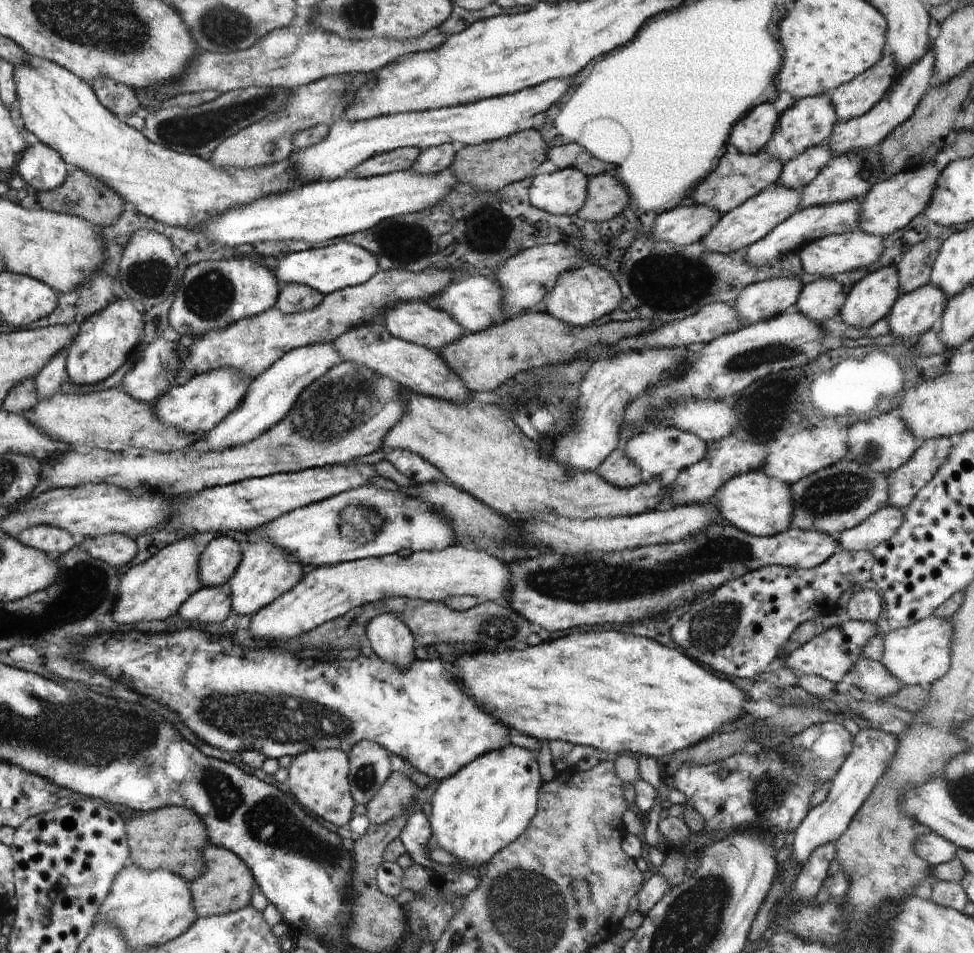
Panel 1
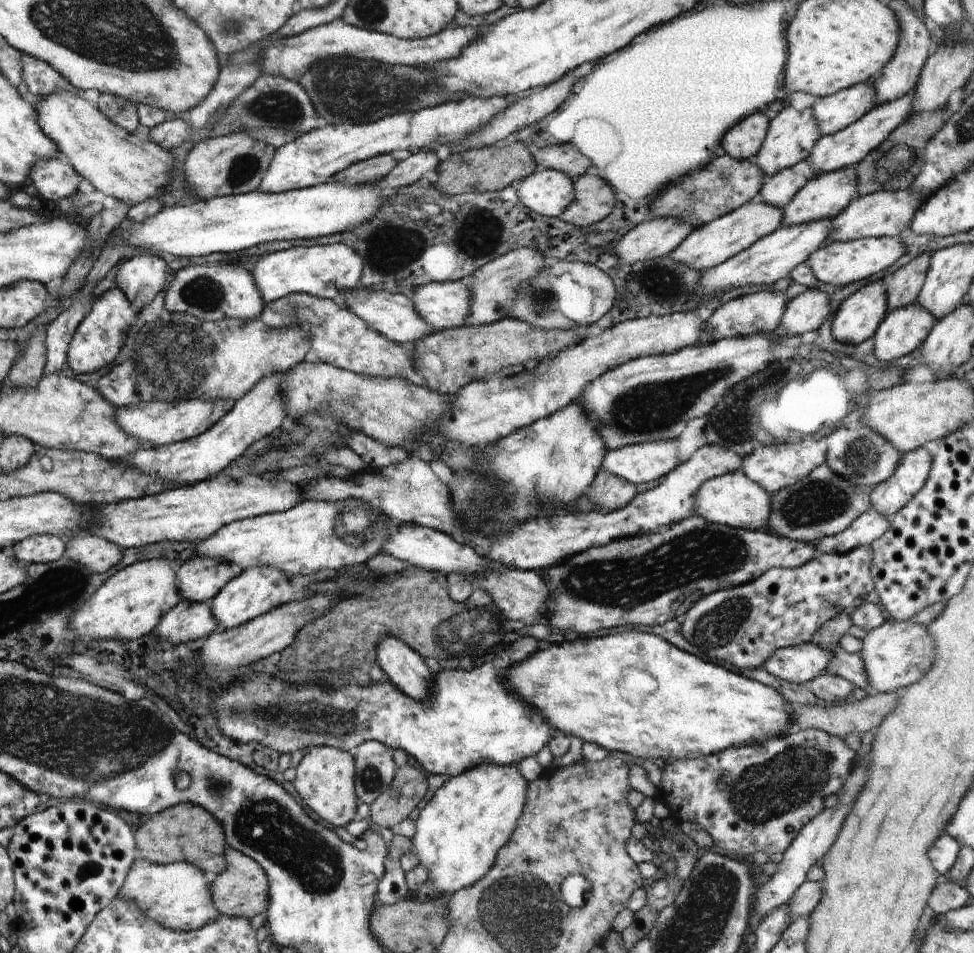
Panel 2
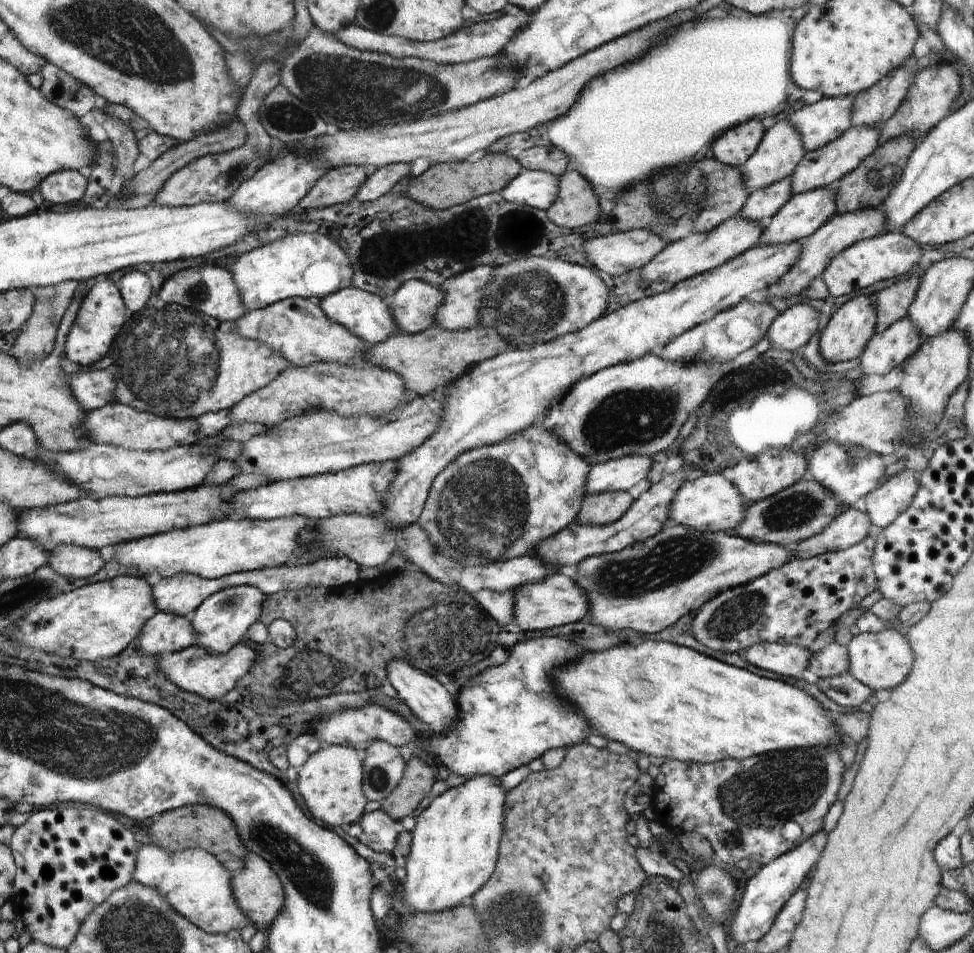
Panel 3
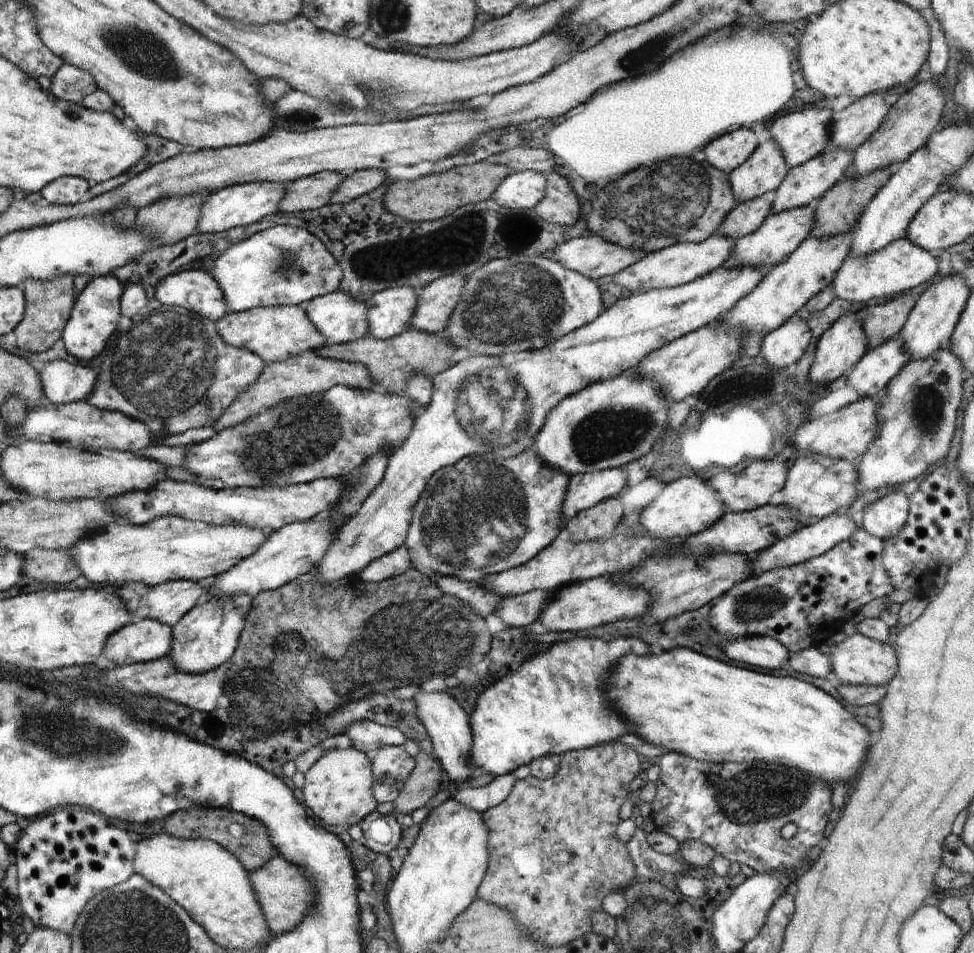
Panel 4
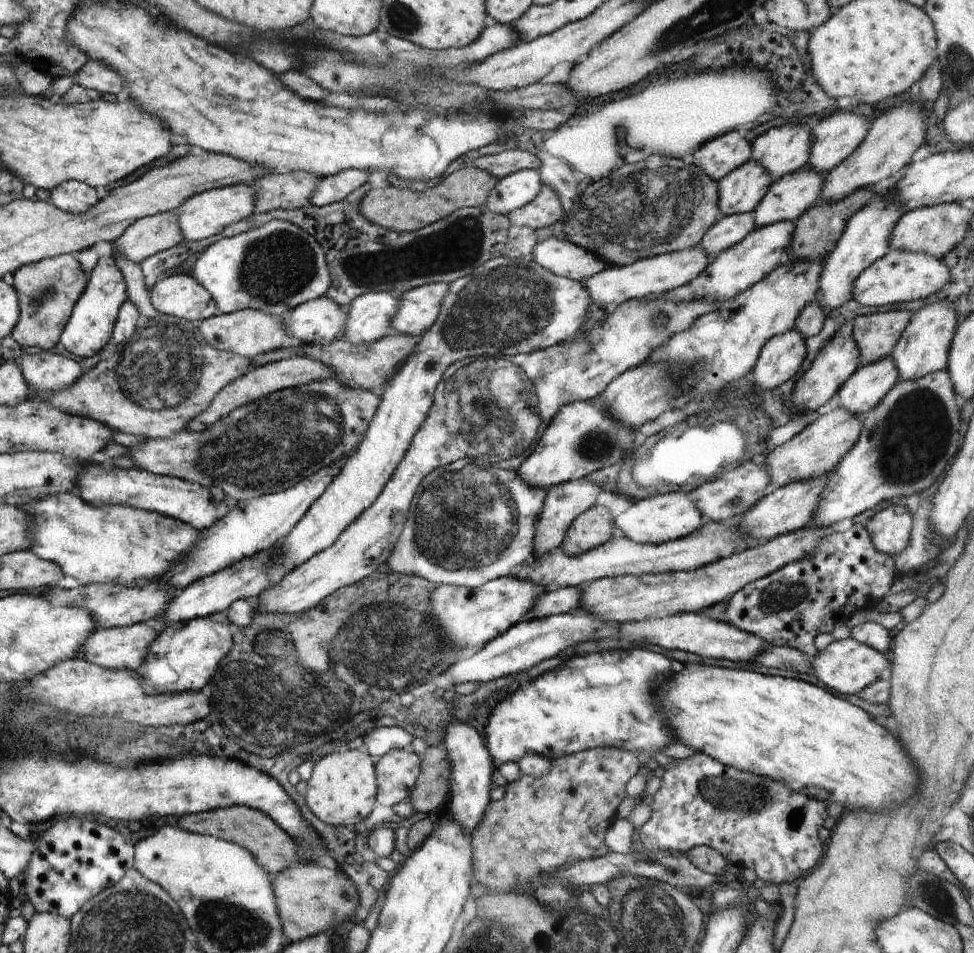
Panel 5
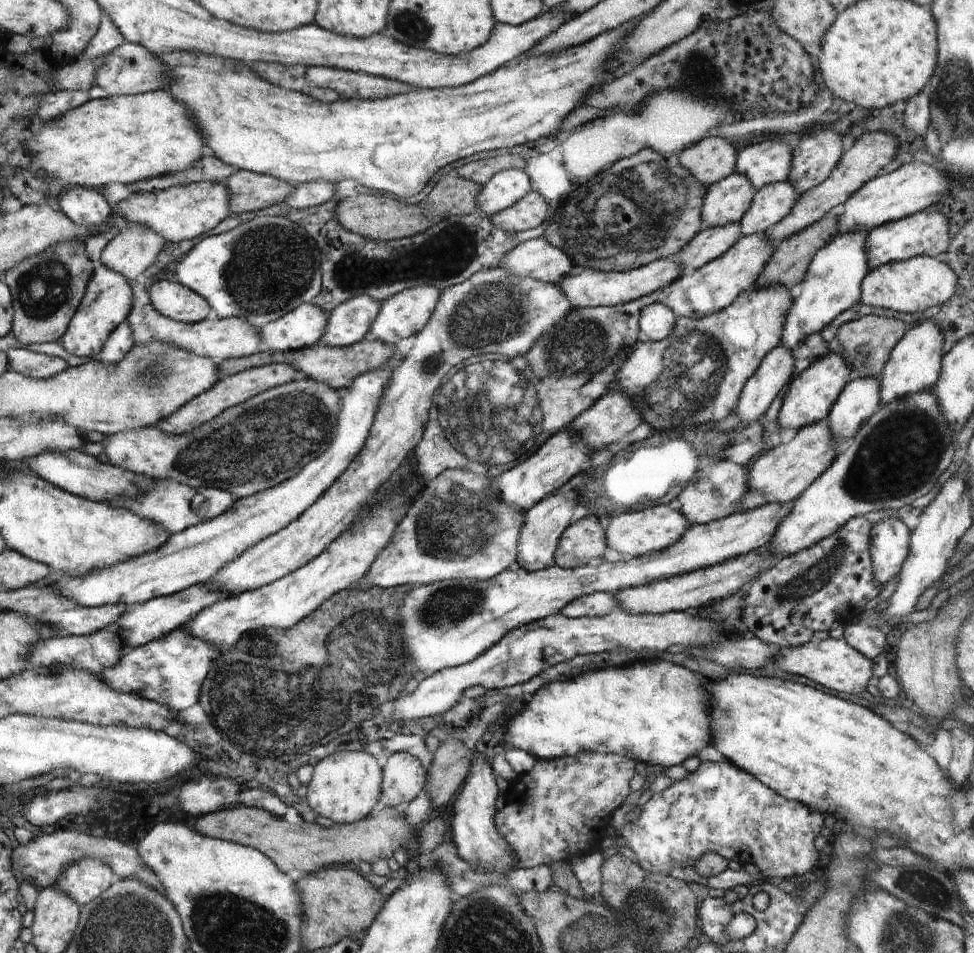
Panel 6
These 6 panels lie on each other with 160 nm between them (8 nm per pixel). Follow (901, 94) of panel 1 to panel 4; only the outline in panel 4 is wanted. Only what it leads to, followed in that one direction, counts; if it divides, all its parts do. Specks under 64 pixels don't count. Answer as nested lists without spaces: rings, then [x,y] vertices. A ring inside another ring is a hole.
[[[830,144],[826,146],[822,154],[817,154],[800,166],[792,167],[775,190],[773,212],[779,213],[798,208],[810,203],[811,200],[820,199],[827,190],[844,178],[847,169],[851,166],[854,153],[852,149],[841,149],[839,146]]]

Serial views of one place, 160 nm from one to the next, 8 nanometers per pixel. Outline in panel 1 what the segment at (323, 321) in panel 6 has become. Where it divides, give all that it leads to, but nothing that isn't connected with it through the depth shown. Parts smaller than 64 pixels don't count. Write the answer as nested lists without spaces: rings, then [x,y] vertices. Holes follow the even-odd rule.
[[[402,301],[396,307],[387,309],[383,320],[384,326],[392,336],[414,343],[431,351],[440,351],[443,346],[456,342],[467,331],[445,310],[432,306],[424,301]]]

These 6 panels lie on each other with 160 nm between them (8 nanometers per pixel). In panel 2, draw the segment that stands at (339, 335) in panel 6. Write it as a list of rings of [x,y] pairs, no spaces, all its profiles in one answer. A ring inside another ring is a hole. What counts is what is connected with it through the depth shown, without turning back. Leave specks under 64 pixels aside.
[[[462,281],[430,282],[409,291],[414,310],[430,328],[440,331],[466,325],[470,314],[470,288]]]

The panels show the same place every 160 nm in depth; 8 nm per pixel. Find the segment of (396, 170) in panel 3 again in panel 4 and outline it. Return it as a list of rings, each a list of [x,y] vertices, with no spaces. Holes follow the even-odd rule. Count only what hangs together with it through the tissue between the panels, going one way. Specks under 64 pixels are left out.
[[[366,169],[355,171],[346,176],[339,189],[332,195],[332,203],[342,203],[356,200],[362,195],[372,192],[382,183],[389,181],[385,169]]]

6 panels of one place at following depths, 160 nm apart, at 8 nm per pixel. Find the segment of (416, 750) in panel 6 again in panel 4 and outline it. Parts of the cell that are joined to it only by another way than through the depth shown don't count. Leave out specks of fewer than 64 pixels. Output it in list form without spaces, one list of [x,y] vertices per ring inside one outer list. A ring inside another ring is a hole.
[[[361,720],[348,725],[343,730],[350,738],[352,747],[361,750],[370,758],[381,746],[404,745],[406,736],[396,727],[386,726],[374,720]]]

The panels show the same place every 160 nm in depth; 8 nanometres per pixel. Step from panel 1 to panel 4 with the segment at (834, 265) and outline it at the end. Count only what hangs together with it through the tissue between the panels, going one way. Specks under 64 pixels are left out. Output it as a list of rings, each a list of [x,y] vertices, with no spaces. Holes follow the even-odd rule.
[[[903,238],[893,240],[884,248],[863,257],[845,257],[831,282],[831,287],[838,298],[865,303],[878,298],[886,300],[897,297],[901,292],[932,280],[936,273],[936,253],[928,252]]]

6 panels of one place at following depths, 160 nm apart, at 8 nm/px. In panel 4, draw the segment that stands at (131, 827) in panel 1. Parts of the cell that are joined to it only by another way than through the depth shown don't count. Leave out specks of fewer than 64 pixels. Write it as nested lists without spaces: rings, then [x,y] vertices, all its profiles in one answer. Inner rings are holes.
[[[193,805],[190,809],[177,810],[164,820],[166,834],[179,839],[206,839],[220,843],[237,856],[248,873],[260,869],[273,856],[280,855],[271,843],[265,825],[248,815],[230,809]]]

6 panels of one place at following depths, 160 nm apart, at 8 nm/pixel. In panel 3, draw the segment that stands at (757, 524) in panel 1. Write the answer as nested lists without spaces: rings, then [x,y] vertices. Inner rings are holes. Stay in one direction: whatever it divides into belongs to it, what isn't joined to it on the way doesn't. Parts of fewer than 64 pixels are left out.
[[[705,474],[693,481],[686,481],[675,492],[671,502],[670,523],[694,527],[702,532],[733,533],[746,518],[746,509],[742,493],[730,481],[720,474]]]

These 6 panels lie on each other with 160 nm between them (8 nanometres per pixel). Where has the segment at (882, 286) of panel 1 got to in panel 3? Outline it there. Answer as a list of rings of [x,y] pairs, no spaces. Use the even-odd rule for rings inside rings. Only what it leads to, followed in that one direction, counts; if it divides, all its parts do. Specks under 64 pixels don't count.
[[[856,295],[845,302],[830,318],[826,328],[819,338],[819,351],[822,358],[828,362],[840,362],[860,358],[870,338],[874,336],[877,323],[877,314],[873,305],[873,298],[865,295]]]

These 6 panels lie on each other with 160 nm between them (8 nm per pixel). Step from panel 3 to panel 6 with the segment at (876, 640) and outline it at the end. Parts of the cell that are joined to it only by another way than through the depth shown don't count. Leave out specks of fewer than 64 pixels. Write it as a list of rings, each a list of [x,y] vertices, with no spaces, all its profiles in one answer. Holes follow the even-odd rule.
[[[832,637],[821,641],[812,639],[804,646],[779,650],[774,663],[783,671],[806,676],[832,692],[846,692],[858,696],[862,696],[866,691],[866,685],[873,676],[872,659],[866,658],[861,652],[849,646],[844,639]]]

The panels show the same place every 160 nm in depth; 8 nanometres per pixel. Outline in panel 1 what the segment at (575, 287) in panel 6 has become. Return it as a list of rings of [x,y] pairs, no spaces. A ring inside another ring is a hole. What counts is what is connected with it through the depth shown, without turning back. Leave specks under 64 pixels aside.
[[[776,184],[764,189],[760,194],[749,198],[744,204],[724,213],[714,228],[703,238],[702,242],[715,253],[733,253],[744,250],[764,238],[773,228],[792,216],[801,206],[802,189],[791,189]]]

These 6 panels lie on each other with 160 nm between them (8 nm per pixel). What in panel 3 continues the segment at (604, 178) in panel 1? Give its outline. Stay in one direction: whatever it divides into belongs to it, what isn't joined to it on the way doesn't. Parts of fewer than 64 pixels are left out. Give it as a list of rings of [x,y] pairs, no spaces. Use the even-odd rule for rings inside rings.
[[[569,169],[559,177],[557,199],[546,211],[547,217],[567,229],[580,229],[602,214],[593,186],[578,171]]]

